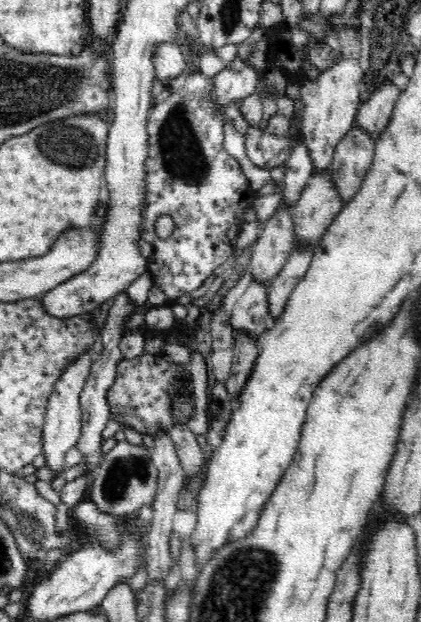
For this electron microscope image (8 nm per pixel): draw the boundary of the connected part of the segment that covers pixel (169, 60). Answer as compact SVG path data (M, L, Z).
M166 42L156 45L153 55L155 77L160 81L174 80L178 75L185 73L186 57L180 51L176 42Z

